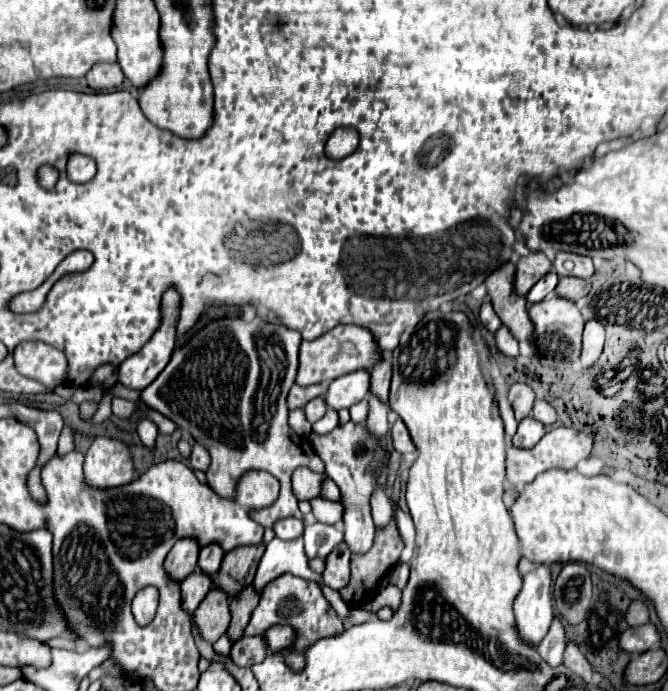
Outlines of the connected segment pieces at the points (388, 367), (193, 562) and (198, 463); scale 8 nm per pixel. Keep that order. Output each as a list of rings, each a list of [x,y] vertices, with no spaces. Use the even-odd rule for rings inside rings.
[[[382,359],[376,363],[370,371],[372,381],[370,381],[370,393],[380,397],[382,401],[388,401],[388,389],[390,389],[390,377],[392,377],[392,363]]]
[[[180,539],[164,561],[164,569],[168,571],[170,579],[184,581],[188,575],[192,575],[198,569],[198,551],[200,547],[196,539]]]
[[[194,445],[192,447],[192,455],[190,455],[190,465],[194,469],[200,469],[200,471],[206,471],[210,467],[210,453],[202,447],[202,445]]]

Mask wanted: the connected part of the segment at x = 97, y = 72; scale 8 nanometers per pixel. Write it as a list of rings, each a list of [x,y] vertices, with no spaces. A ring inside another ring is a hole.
[[[98,63],[86,73],[86,79],[92,89],[110,91],[120,87],[120,81],[124,79],[124,75],[118,63]]]

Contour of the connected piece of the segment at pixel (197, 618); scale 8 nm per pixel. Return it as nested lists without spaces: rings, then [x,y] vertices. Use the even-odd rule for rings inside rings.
[[[210,589],[210,593],[204,597],[204,601],[194,613],[194,625],[200,637],[208,643],[214,643],[226,633],[228,623],[230,623],[228,595],[220,589]]]

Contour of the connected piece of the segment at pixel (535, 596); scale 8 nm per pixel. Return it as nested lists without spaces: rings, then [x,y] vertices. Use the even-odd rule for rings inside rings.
[[[538,565],[524,577],[524,587],[514,601],[514,615],[520,637],[538,645],[554,617],[550,565]]]

